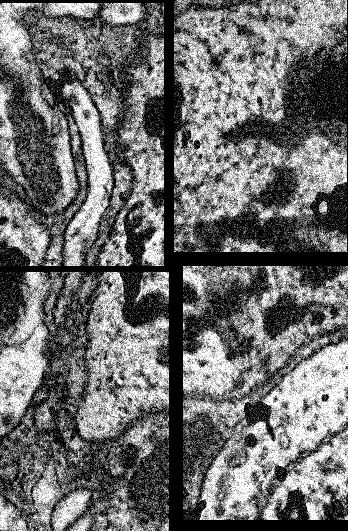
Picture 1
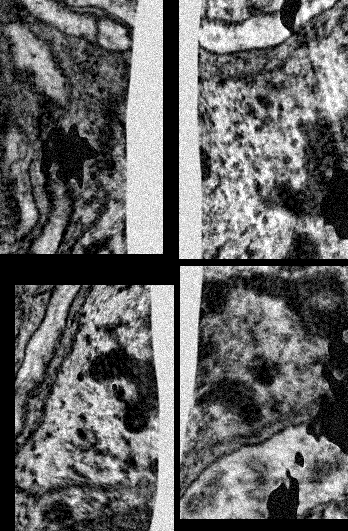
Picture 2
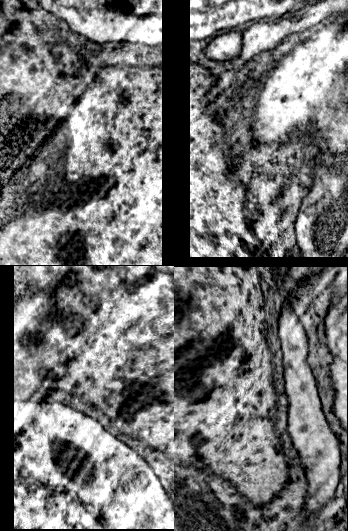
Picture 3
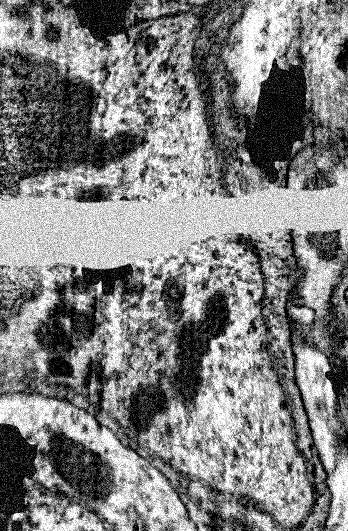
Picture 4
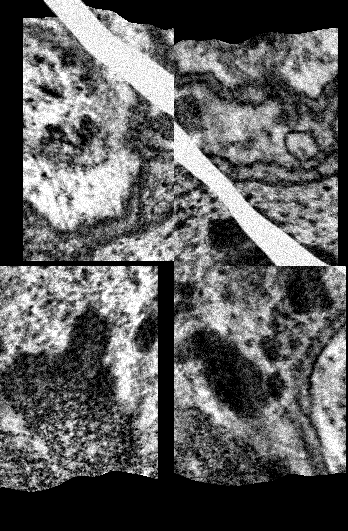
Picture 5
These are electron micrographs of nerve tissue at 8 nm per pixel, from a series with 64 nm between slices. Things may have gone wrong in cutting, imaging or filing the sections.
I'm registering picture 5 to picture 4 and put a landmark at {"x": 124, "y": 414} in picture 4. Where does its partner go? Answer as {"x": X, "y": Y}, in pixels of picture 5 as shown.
{"x": 316, "y": 320}

